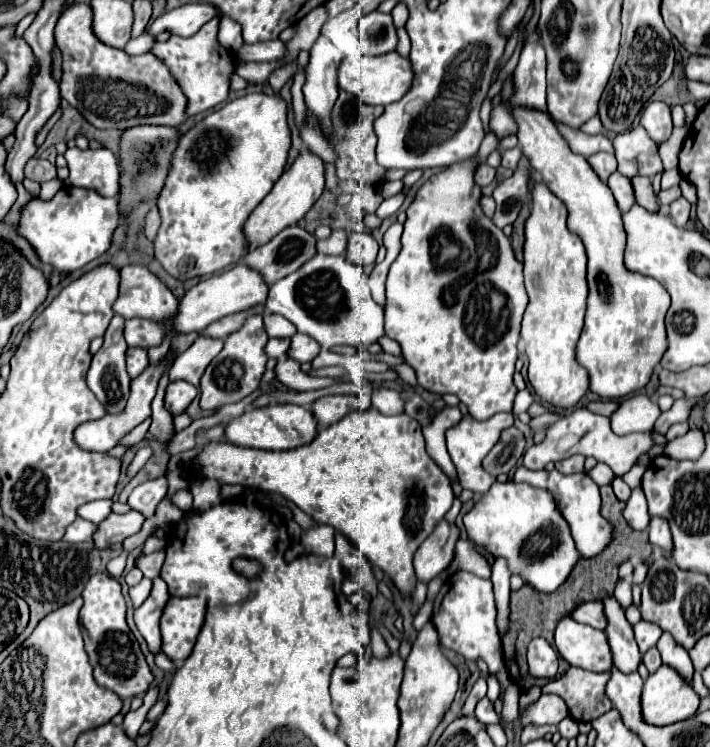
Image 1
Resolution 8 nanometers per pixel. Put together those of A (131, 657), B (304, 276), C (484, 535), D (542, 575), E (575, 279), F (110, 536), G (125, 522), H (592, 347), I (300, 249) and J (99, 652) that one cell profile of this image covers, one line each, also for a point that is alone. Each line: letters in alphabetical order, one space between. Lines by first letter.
A J
B
C D
E
F G
H
I

